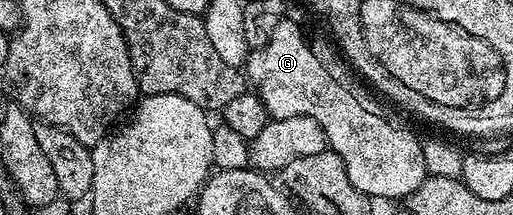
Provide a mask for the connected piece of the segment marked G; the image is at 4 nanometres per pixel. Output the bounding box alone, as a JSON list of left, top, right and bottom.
[243,16,427,199]

